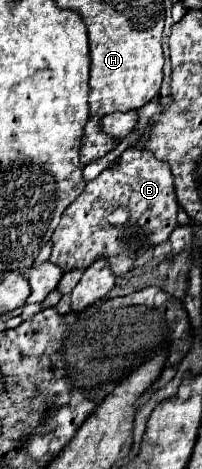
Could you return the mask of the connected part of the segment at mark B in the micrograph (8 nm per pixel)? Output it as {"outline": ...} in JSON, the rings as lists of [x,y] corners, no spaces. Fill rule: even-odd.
{"outline":[[[147,125],[139,141],[127,147],[113,167],[107,167],[93,181],[87,181],[85,191],[65,209],[61,223],[51,235],[53,251],[49,257],[49,261],[61,267],[63,273],[87,269],[95,259],[105,257],[113,275],[125,277],[145,251],[165,243],[177,227],[179,203],[173,191],[173,175],[167,163],[161,163],[149,149],[145,149],[149,133],[151,127]],[[117,209],[127,211],[123,223],[111,223],[109,219]]]}

